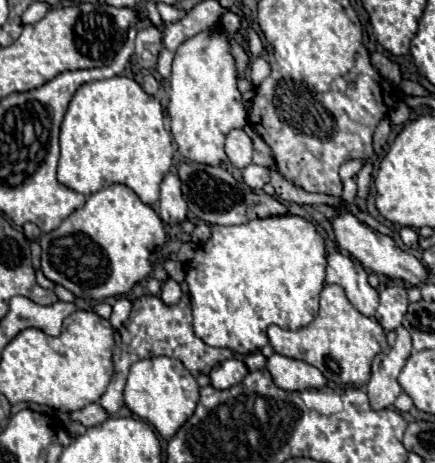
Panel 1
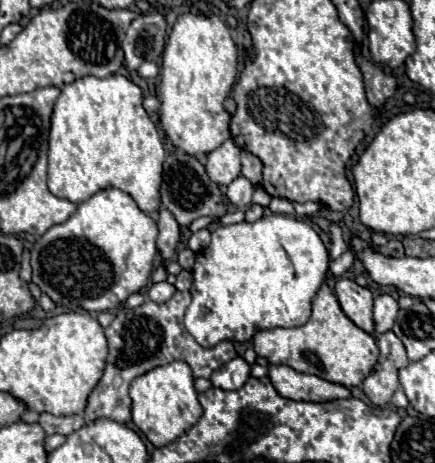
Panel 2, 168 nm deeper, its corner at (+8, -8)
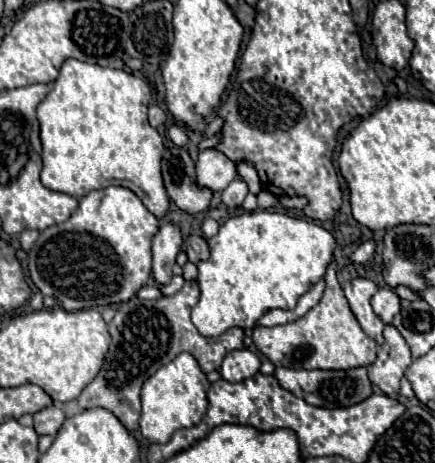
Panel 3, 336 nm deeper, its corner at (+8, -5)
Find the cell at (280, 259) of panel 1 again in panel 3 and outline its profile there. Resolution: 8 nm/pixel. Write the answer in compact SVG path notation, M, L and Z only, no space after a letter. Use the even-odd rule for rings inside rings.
M276 211L236 215L208 243L210 259L198 263L196 279L202 295L192 309L192 323L204 337L218 337L230 327L254 327L268 309L294 309L298 297L324 277L338 245L324 227Z

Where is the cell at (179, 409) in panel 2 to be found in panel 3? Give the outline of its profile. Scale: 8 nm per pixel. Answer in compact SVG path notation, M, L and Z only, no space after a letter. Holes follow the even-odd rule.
M180 353L172 363L160 367L142 387L142 435L150 443L168 443L174 431L198 425L208 409L208 387L210 383L206 375L202 373L198 361L190 353Z

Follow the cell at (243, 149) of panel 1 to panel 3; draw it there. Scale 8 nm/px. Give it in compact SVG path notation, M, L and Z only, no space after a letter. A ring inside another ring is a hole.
M206 149L198 155L196 161L198 185L212 191L224 191L236 177L236 165L216 149Z

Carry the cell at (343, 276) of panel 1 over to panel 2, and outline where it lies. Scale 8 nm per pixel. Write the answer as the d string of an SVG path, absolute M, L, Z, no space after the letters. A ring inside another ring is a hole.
M340 278L334 284L334 294L340 302L340 308L344 314L364 332L374 334L374 322L372 322L372 294L368 288L358 286L354 280Z

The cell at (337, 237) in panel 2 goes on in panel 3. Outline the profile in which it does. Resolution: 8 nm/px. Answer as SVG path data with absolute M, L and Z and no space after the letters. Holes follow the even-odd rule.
M336 263L326 271L326 289L316 307L312 307L304 317L276 327L254 327L254 345L264 353L276 367L296 367L296 369L350 369L360 365L372 365L376 359L378 345L372 337L364 333L348 301L336 281Z

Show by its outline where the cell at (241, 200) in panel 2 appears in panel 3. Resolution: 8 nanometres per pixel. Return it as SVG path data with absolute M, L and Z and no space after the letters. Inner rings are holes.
M234 179L234 181L222 191L222 201L224 201L228 207L240 207L246 195L248 195L248 187L244 185L244 181L242 181L242 179Z

